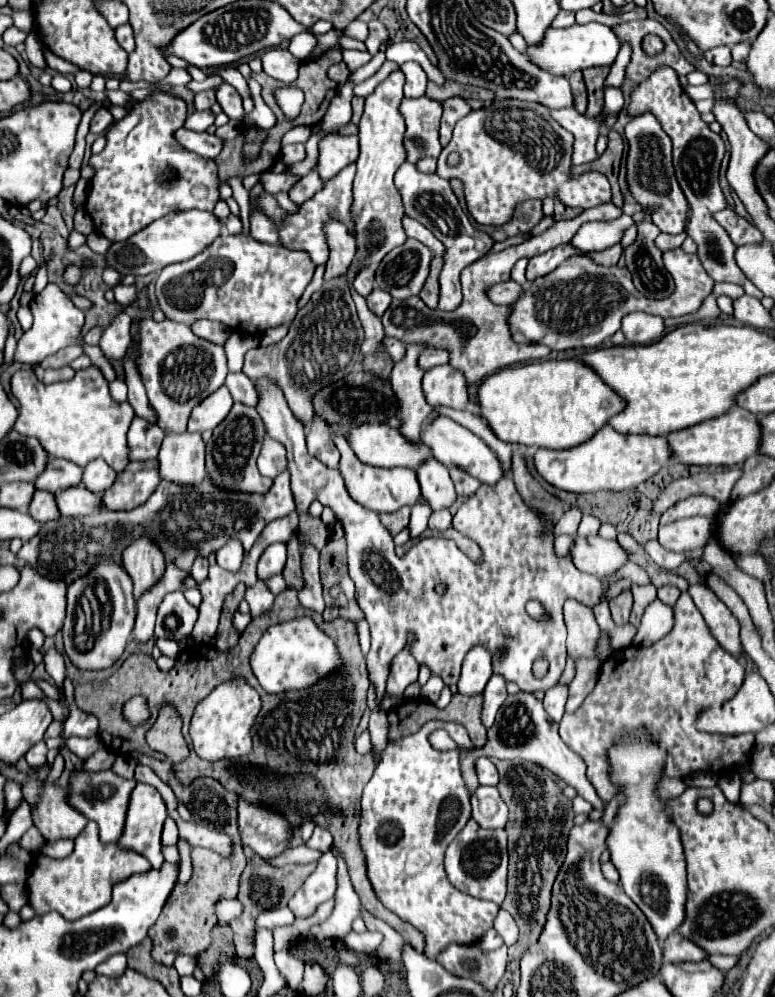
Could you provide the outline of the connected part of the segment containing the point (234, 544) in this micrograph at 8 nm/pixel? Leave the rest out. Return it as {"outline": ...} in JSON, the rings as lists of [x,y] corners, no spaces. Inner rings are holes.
{"outline":[[[231,540],[217,552],[217,564],[229,572],[235,572],[241,568],[243,554],[243,546],[239,546],[237,540]]]}

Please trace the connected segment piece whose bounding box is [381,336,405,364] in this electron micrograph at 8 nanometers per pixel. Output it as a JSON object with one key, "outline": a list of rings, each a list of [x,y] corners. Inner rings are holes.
{"outline":[[[385,336],[381,344],[383,344],[385,352],[389,354],[389,358],[393,360],[393,364],[395,364],[395,362],[399,362],[399,360],[403,360],[403,352],[405,352],[405,346],[403,346],[399,340]]]}

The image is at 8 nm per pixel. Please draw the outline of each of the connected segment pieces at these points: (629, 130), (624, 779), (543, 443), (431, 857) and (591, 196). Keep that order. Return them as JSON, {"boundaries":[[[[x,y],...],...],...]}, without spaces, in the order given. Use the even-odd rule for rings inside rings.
{"boundaries":[[[[651,112],[633,118],[625,128],[625,138],[629,140],[629,156],[627,156],[627,182],[639,204],[661,206],[653,214],[653,224],[665,234],[679,234],[685,228],[687,200],[683,190],[677,184],[673,164],[671,164],[671,138],[661,130],[659,122]]],[[[639,732],[633,734],[633,740],[627,736],[623,742],[625,744],[609,750],[609,764],[611,778],[615,784],[623,786],[627,804],[615,818],[607,838],[607,848],[611,852],[613,864],[621,874],[621,886],[625,894],[641,908],[659,942],[663,942],[679,928],[679,924],[683,924],[687,900],[685,856],[679,830],[667,816],[665,802],[655,796],[667,754],[659,746],[649,744],[645,738],[639,738]]],[[[541,360],[531,364],[521,364],[515,368],[503,368],[481,382],[479,388],[481,416],[493,428],[493,432],[511,444],[537,444],[541,448],[573,448],[591,438],[599,428],[603,428],[611,416],[625,408],[623,398],[611,386],[607,386],[593,368],[581,360]]],[[[429,720],[423,724],[423,730],[389,742],[381,754],[387,766],[377,764],[373,778],[363,789],[359,826],[369,880],[377,898],[425,934],[425,956],[431,960],[453,942],[465,946],[475,944],[485,930],[493,928],[499,912],[497,904],[471,898],[453,888],[445,876],[443,856],[451,840],[471,818],[471,792],[461,774],[459,750],[439,752],[431,748],[427,736],[437,728],[447,728],[459,748],[475,748],[461,724],[441,720]],[[417,848],[421,848],[421,856]]],[[[495,100],[485,102],[483,108],[469,112],[469,116],[461,118],[453,130],[451,142],[443,148],[439,160],[437,160],[437,174],[445,180],[457,178],[463,182],[463,192],[467,200],[467,210],[475,218],[475,222],[483,226],[505,226],[515,206],[525,200],[545,200],[545,198],[557,198],[561,204],[571,206],[577,196],[583,192],[583,210],[595,208],[603,202],[611,202],[611,186],[605,176],[599,172],[585,172],[583,176],[571,174],[571,156],[573,156],[573,136],[567,132],[559,122],[551,120],[549,108],[543,108],[543,104],[525,102],[525,100]],[[451,152],[461,154],[461,164],[455,168],[447,166],[447,156]]]]}

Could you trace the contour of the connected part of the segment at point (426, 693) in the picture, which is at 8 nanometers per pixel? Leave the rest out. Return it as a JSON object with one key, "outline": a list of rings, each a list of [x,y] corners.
{"outline":[[[431,676],[429,682],[421,688],[421,698],[435,704],[435,700],[439,700],[439,694],[441,694],[443,686],[445,684],[443,684],[443,680],[439,680],[439,676]]]}

